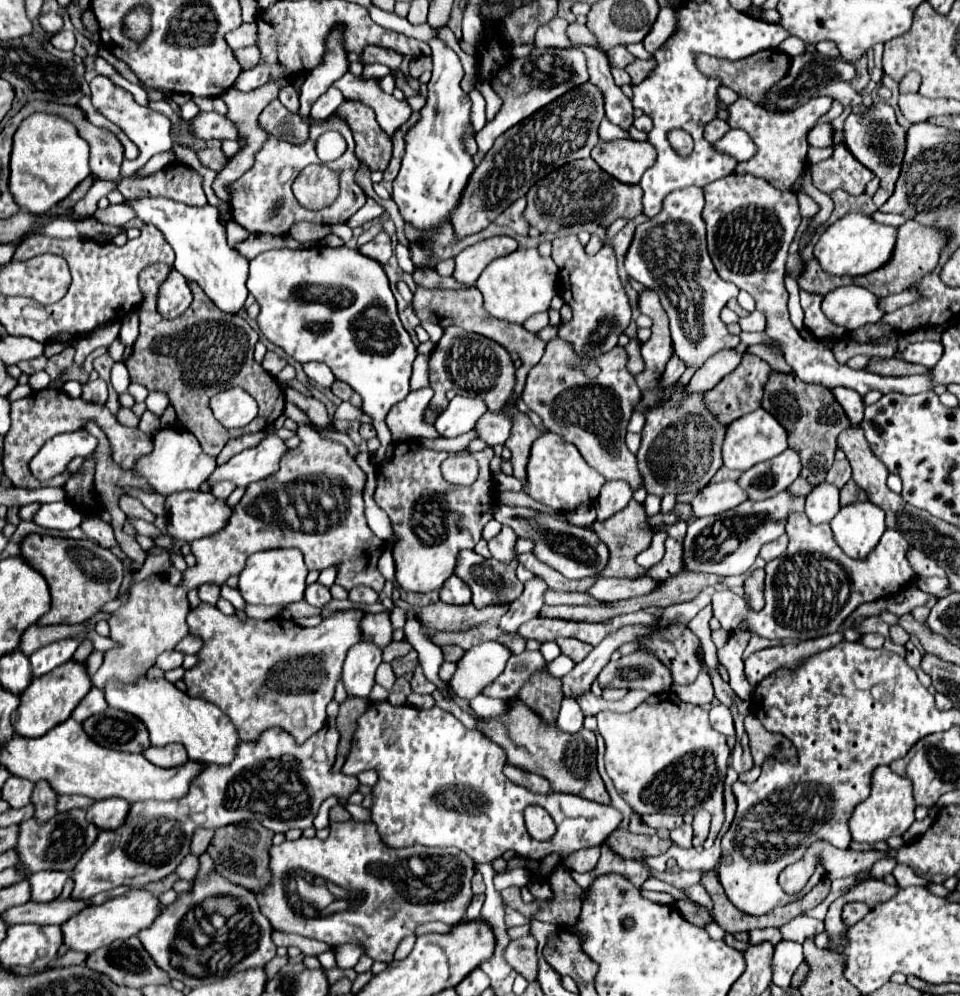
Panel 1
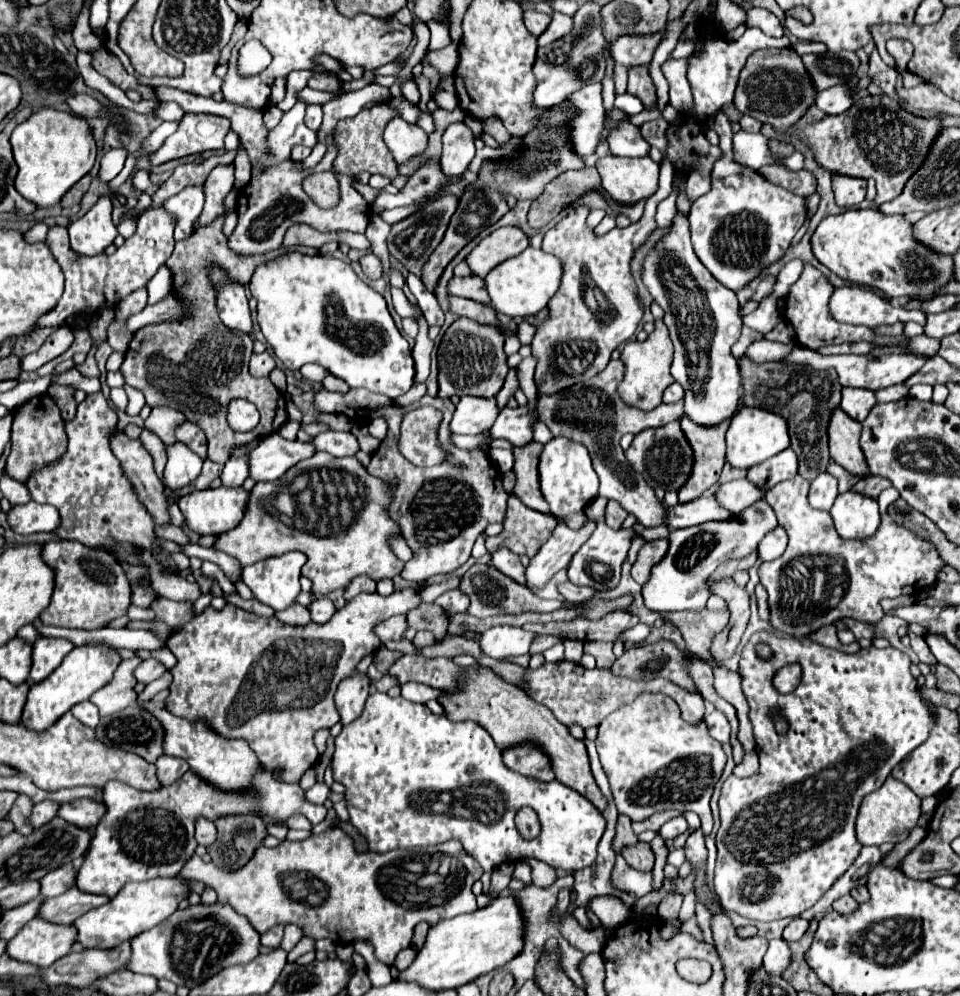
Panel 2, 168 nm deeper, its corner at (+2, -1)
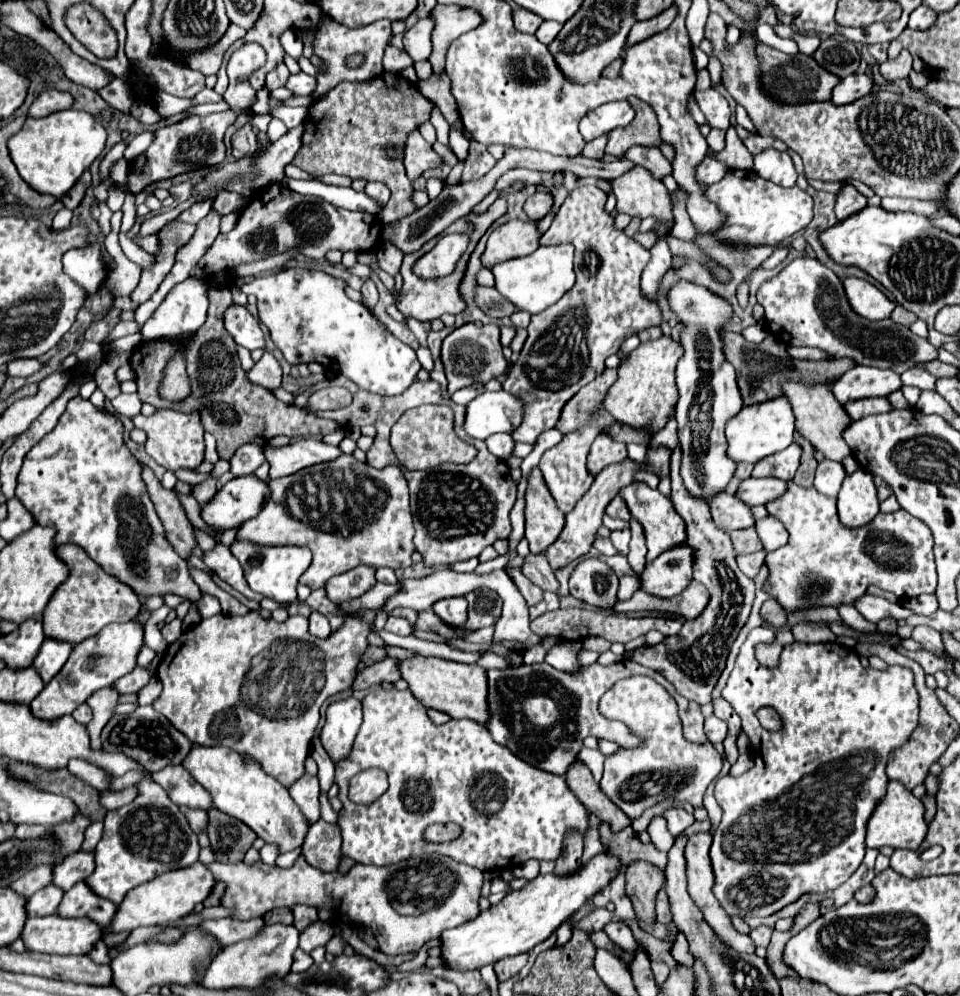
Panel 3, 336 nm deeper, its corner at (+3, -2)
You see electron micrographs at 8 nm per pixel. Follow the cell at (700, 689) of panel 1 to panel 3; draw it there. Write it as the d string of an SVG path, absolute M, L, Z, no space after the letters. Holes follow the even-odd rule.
M619 661L613 665L589 665L581 669L581 675L569 675L553 669L547 663L539 665L519 665L509 669L489 669L487 671L487 685L489 685L489 721L485 723L491 737L499 743L517 753L529 765L537 765L549 773L565 775L569 765L579 757L583 749L583 739L595 735L599 739L615 741L625 749L639 747L643 743L641 737L633 735L627 725L621 721L609 721L597 713L597 703L605 691L609 691L617 681L627 679L631 675L647 675L661 685L667 685L667 691L677 699L678 713L683 726L683 737L691 743L705 743L707 737L703 733L703 715L699 705L679 697L675 687L661 677L657 671L643 667L633 661Z

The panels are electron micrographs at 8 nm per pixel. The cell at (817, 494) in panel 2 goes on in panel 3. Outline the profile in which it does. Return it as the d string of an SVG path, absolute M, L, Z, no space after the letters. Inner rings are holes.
M823 459L817 467L817 473L815 473L815 489L827 497L835 497L841 489L845 475L847 473L841 463L831 461L831 459Z

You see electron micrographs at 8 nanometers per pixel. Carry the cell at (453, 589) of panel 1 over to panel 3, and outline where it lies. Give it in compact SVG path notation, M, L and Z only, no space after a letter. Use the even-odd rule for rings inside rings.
M451 597L445 601L437 601L437 605L433 605L433 611L437 617L441 617L441 621L449 627L461 629L467 621L467 601L465 597Z

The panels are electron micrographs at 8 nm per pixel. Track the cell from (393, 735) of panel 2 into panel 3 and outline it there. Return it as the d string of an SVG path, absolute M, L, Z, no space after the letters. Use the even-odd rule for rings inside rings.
M377 687L371 689L361 703L363 723L357 733L353 753L349 761L341 761L341 765L335 767L339 799L343 797L343 813L339 813L337 821L343 835L343 855L351 857L355 863L393 865L411 857L441 853L465 865L487 863L487 867L477 869L495 871L521 865L529 859L555 861L569 829L577 829L579 833L587 831L587 809L583 809L581 801L569 791L565 777L525 763L507 747L495 743L485 725L471 719L453 719L445 725L435 725L429 719L427 709L413 697L409 689L397 691ZM369 767L379 767L389 775L389 789L371 805L355 805L347 797L349 779ZM431 823L457 823L463 827L463 835L453 843L429 843L424 840L423 833Z

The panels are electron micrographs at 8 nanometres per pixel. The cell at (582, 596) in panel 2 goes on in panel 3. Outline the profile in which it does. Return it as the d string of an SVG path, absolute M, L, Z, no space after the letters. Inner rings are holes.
M529 555L525 557L523 565L521 565L521 573L531 579L535 585L539 585L543 591L551 591L555 593L559 589L559 583L553 575L553 571L549 569L549 563L545 561L543 555Z

